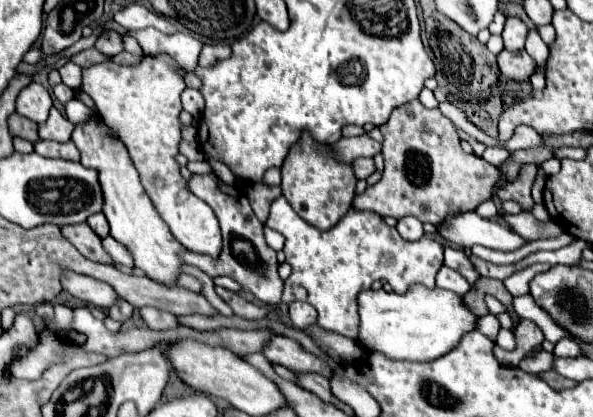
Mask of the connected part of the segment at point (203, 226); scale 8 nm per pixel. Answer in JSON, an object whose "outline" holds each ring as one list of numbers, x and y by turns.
{"outline":[[168,54,146,56,138,66,120,66,112,60,94,64,82,74,82,90,94,100,102,120,126,144,130,158,140,172,144,190,154,200,160,216,168,224,174,238,196,254,218,258,222,250,222,236,212,208,194,196,188,182,180,174,176,162,180,146,180,94,186,88,184,78,178,74,178,62]]}

